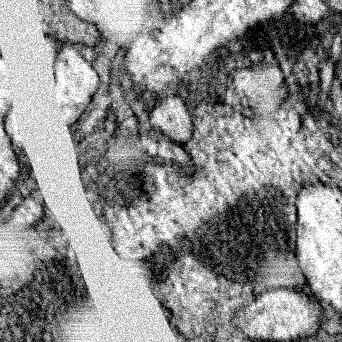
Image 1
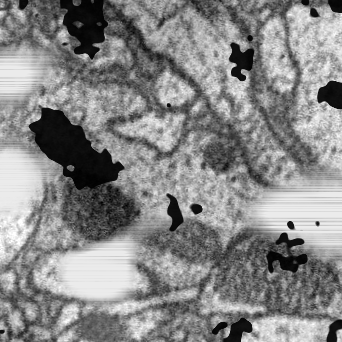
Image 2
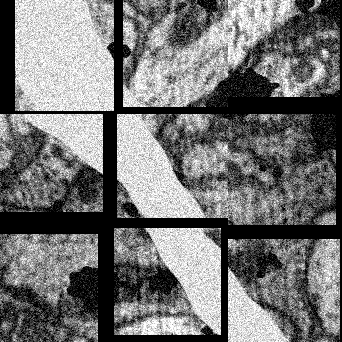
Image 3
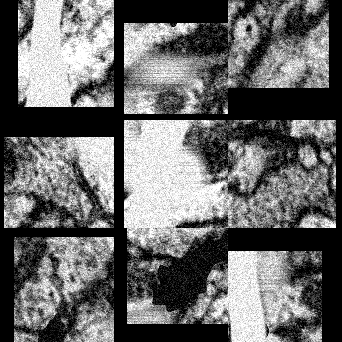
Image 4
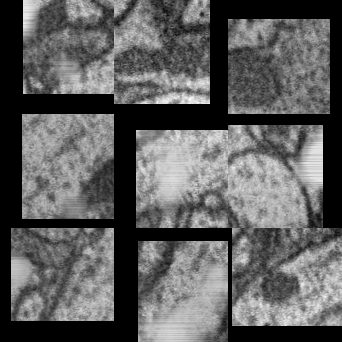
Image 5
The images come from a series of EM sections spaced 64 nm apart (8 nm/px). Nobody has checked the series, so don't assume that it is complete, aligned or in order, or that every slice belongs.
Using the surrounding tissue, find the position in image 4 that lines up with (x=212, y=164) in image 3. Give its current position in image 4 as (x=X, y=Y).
(x=292, y=299)

